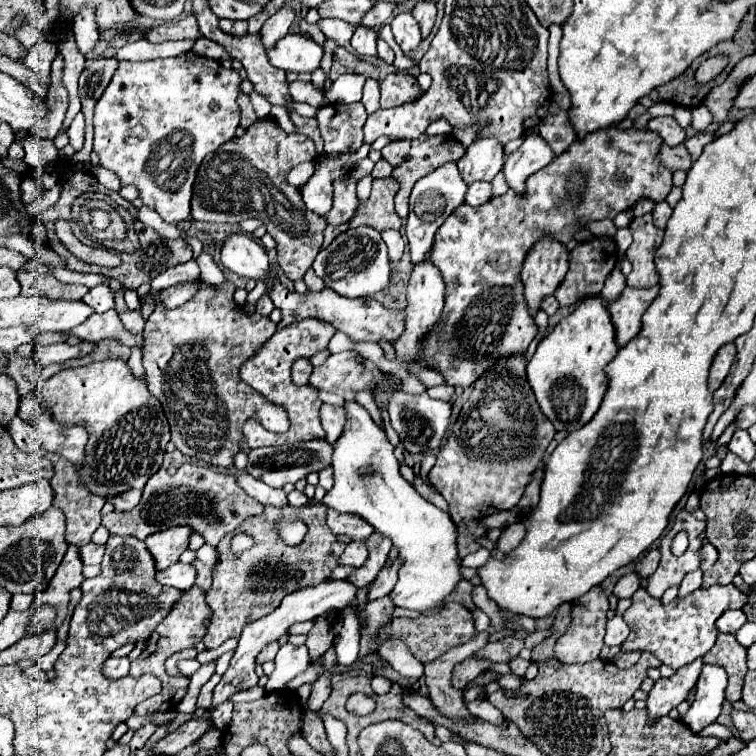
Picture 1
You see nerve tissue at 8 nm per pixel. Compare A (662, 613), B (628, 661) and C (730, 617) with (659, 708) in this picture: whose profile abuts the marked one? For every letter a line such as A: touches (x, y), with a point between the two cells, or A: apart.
A: touches (688, 663)
B: apart
C: apart

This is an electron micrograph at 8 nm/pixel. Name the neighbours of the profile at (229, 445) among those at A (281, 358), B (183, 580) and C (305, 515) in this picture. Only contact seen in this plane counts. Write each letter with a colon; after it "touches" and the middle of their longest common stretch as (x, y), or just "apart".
A: touches (263, 397)
B: apart
C: apart

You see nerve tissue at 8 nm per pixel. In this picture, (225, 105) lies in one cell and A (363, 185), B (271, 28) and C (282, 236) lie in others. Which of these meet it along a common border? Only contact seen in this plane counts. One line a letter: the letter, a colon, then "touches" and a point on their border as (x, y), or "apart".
A: apart
B: apart
C: touches (198, 169)

